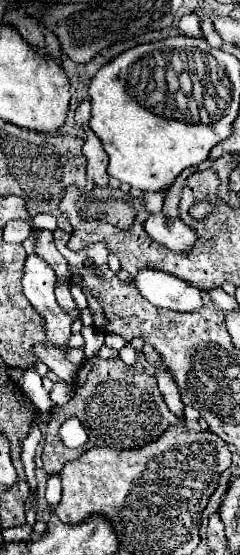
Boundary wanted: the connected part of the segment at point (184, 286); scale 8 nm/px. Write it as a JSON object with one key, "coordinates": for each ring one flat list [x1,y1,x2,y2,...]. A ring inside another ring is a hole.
{"coordinates":[[142,269,134,277,134,285,140,295,156,307,174,311,196,311,202,307,200,289,156,269]]}

